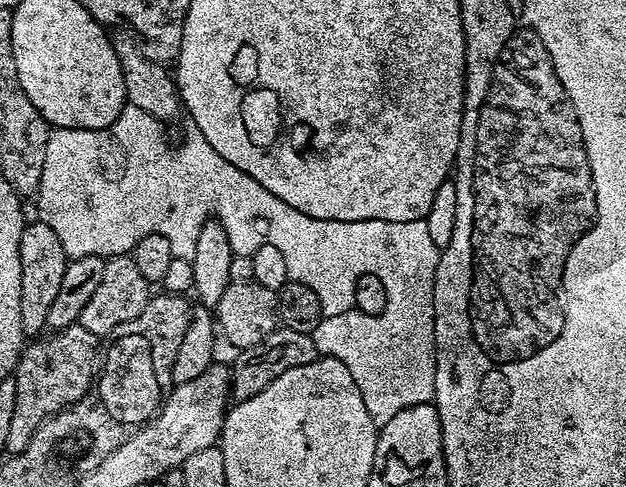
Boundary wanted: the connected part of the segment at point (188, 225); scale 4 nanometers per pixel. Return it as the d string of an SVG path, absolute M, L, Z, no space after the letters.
M127 105L123 107L120 117L116 117L116 121L112 121L112 125L108 125L104 129L59 127L51 130L46 142L46 148L44 149L44 173L40 173L40 185L36 192L36 200L38 199L37 218L41 222L46 223L48 229L52 229L52 233L56 233L56 237L60 237L60 245L64 245L64 253L67 260L88 257L89 255L122 257L133 251L136 241L140 241L140 237L145 235L164 237L168 241L168 245L172 247L175 259L189 260L196 253L196 237L200 237L200 229L207 219L213 217L217 219L218 224L224 229L224 233L228 235L230 248L234 250L235 255L251 256L256 249L260 249L260 245L276 245L276 249L280 249L280 253L284 256L284 261L288 265L288 273L291 280L300 285L308 285L308 289L312 289L312 293L316 293L316 297L320 297L322 314L325 317L336 317L336 313L344 313L351 310L354 307L356 281L361 275L376 276L381 281L381 284L384 285L389 304L391 306L398 306L397 309L390 307L382 312L382 324L385 325L386 329L370 329L370 345L356 345L356 349L326 349L326 357L341 361L348 368L348 373L352 373L352 381L356 381L356 389L360 389L360 397L364 397L364 406L368 408L368 417L372 417L372 421L379 429L388 421L392 421L392 417L396 417L396 413L400 413L400 409L408 409L412 405L433 403L434 394L436 393L434 337L438 317L436 300L434 298L434 285L441 250L432 237L429 236L428 225L425 219L404 222L376 221L375 219L369 219L368 221L324 221L316 217L308 217L308 213L300 213L296 209L292 209L292 205L280 201L280 197L276 197L268 192L259 182L254 181L252 177L241 172L231 162L220 157L219 153L212 149L208 141L205 140L204 135L200 133L200 129L194 123L190 121L185 125L186 127L178 127L175 131L169 131L166 128L169 126L163 120L144 113L144 109L136 109Z

